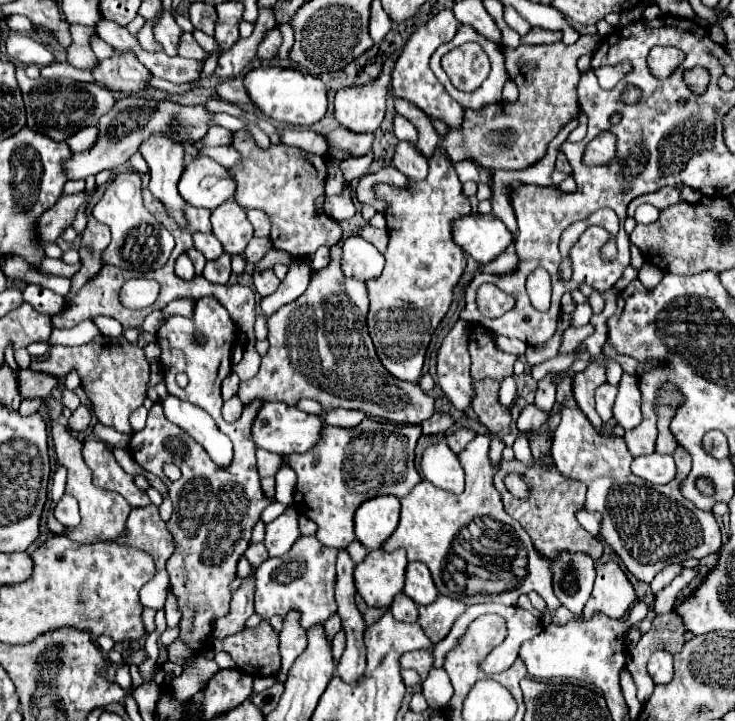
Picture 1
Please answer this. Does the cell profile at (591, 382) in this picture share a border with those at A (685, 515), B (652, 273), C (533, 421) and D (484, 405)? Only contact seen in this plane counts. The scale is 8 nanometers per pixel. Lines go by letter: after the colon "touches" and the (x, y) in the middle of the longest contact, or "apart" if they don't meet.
A: touches (580, 408)
B: apart
C: apart
D: apart

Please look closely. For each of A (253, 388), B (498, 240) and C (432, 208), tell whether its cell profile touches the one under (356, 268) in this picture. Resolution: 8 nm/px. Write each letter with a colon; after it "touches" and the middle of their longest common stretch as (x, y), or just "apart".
A: touches (343, 272)
B: apart
C: touches (381, 272)

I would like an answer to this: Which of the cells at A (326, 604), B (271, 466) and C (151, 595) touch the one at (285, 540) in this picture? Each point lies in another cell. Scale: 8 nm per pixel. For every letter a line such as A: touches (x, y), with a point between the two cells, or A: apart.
A: touches (288, 549)
B: apart
C: apart

